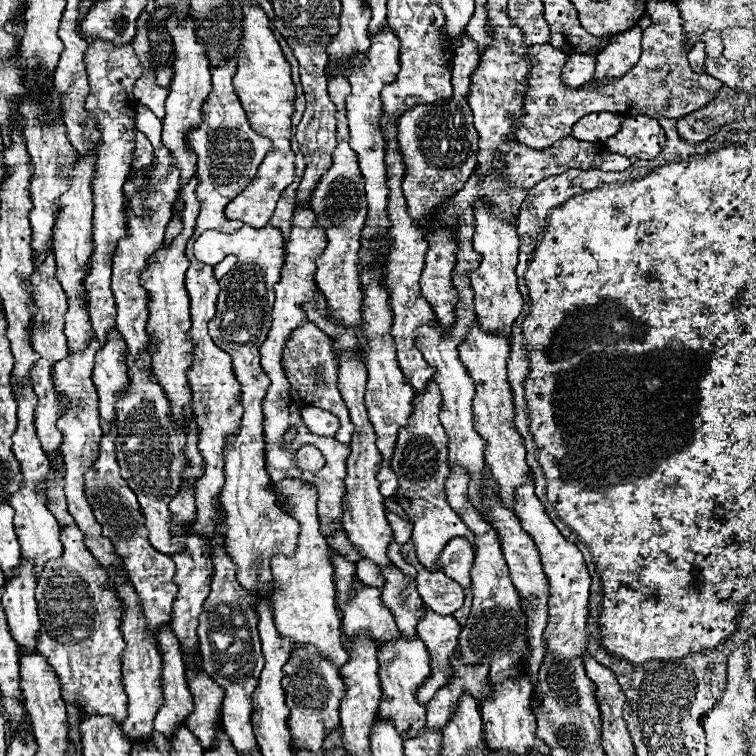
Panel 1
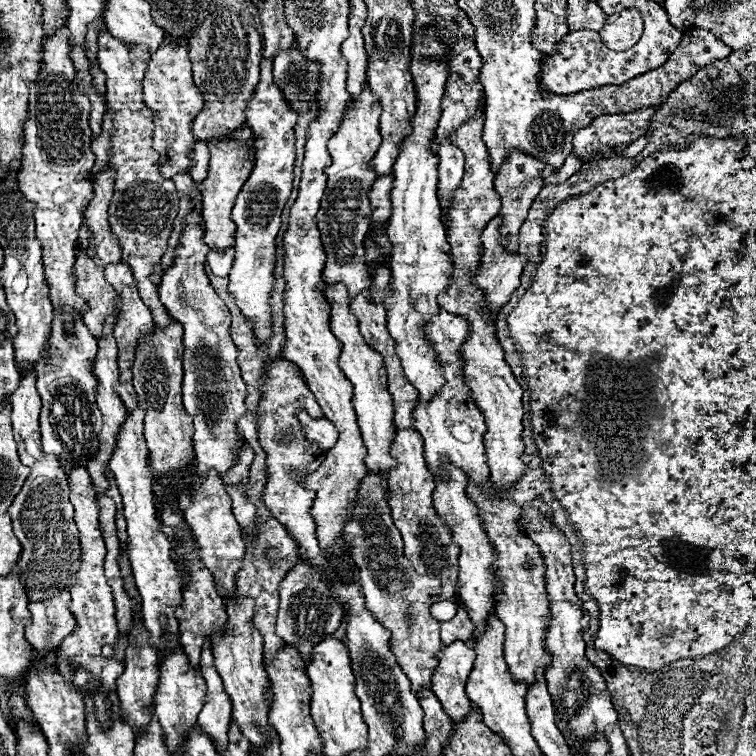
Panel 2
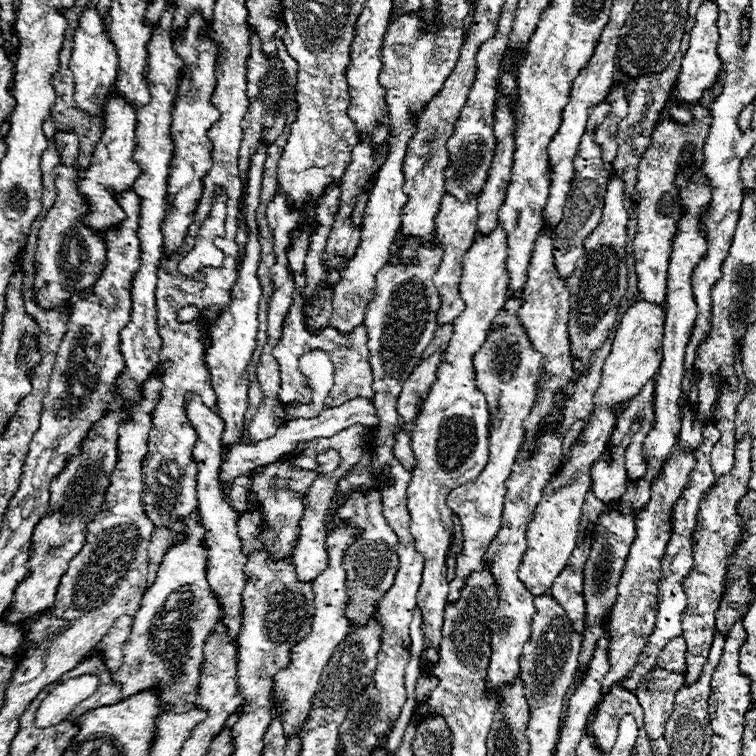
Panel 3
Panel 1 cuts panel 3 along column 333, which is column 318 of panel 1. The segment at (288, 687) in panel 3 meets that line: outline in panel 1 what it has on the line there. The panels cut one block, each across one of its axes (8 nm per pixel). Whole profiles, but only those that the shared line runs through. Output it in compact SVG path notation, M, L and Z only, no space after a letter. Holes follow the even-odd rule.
M288 480L280 482L278 486L280 494L288 498L288 514L296 518L300 526L298 536L298 548L292 558L276 556L272 558L272 574L274 582L278 586L274 594L274 622L282 636L290 638L296 646L312 644L318 648L318 652L334 662L338 668L342 668L348 662L348 652L342 646L342 618L336 608L336 586L334 586L334 574L332 566L326 560L328 544L326 538L320 534L320 522L316 516L316 490L312 486L300 482L300 480Z

